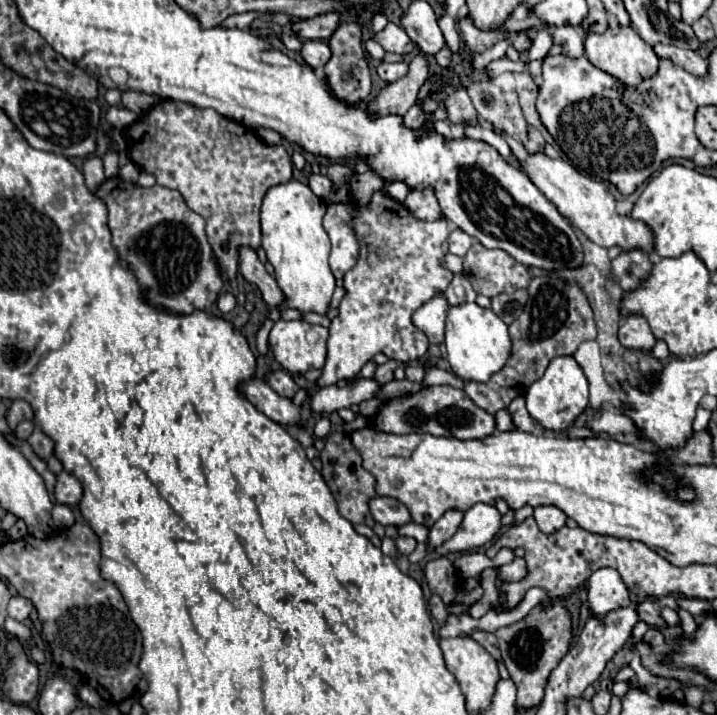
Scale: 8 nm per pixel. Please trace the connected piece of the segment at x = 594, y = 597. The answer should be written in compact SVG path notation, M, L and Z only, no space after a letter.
M598 569L588 579L588 609L596 619L604 619L612 609L628 607L630 593L614 569Z

